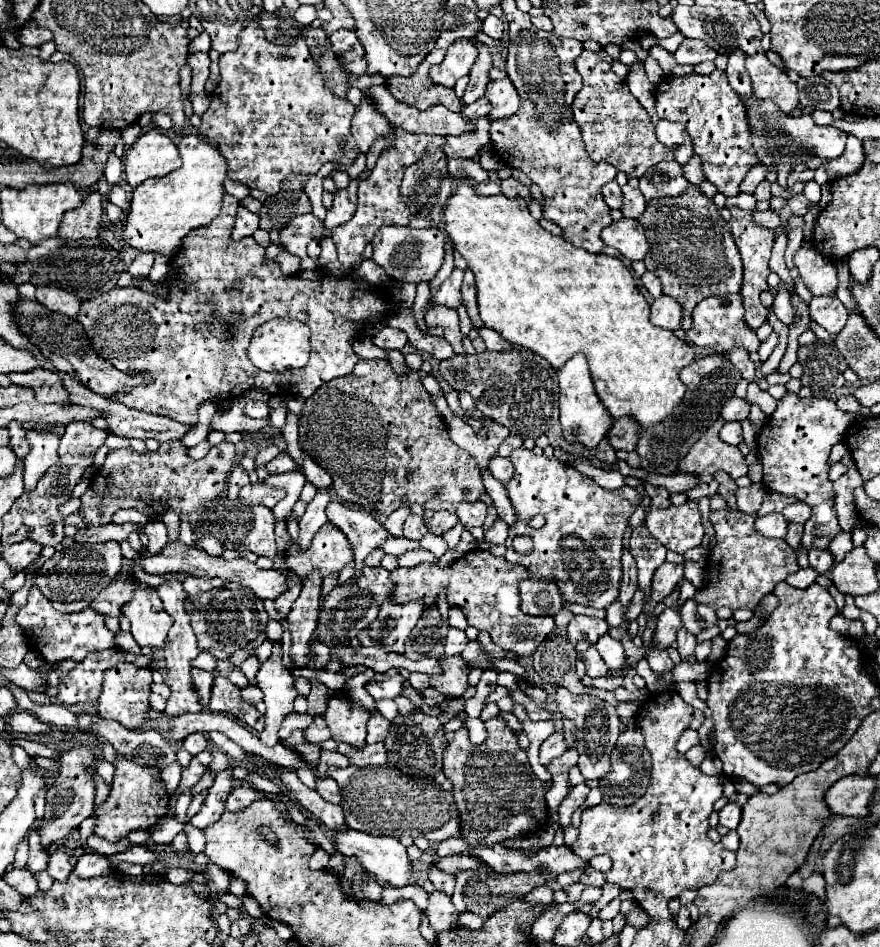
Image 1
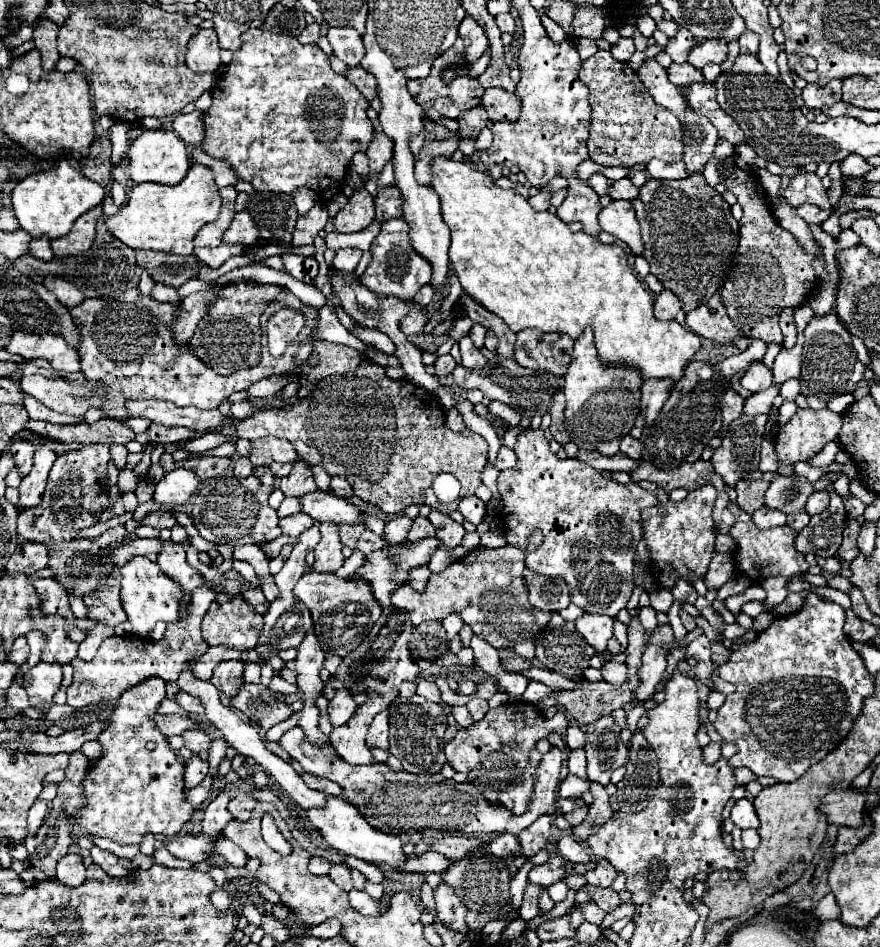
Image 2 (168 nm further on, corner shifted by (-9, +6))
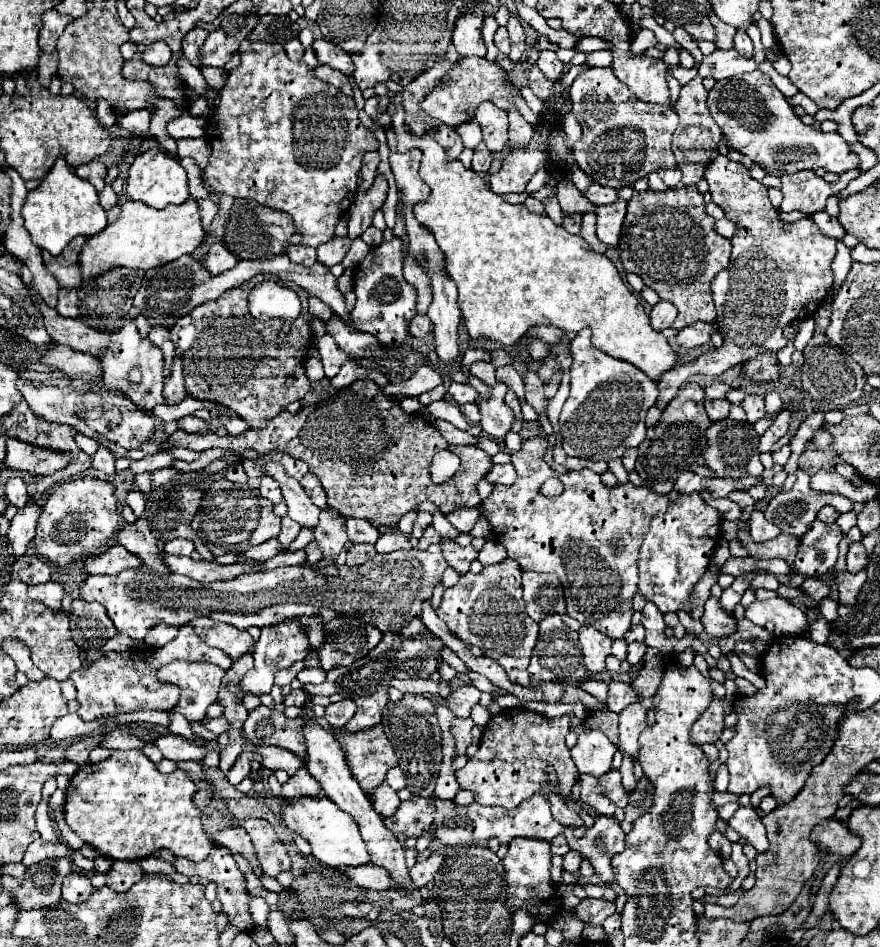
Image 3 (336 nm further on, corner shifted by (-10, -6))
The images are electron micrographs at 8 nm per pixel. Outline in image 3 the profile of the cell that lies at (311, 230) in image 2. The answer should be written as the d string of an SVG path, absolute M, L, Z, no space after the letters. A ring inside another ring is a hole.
M291 244L287 248L287 256L293 260L293 262L299 262L303 266L313 266L317 262L317 256L315 256L315 248L309 248L309 246L303 246L303 244Z

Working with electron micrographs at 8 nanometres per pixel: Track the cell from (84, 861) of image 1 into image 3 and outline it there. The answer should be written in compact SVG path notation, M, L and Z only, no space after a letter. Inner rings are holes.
M115 860L111 870L105 874L107 876L107 886L115 892L127 892L135 882L143 878L143 870L139 868L137 862L121 862Z

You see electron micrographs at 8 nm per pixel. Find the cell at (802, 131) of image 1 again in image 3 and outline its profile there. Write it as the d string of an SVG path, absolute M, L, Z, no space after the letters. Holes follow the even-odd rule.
M715 84L709 92L707 106L731 148L749 156L771 176L817 168L841 174L859 164L857 154L839 132L825 134L813 126L805 126L775 84Z

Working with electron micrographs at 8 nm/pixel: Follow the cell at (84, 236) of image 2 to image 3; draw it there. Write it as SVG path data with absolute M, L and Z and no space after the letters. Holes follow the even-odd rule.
M79 236L73 238L67 246L67 250L63 250L63 254L59 256L51 256L47 252L43 252L43 262L47 266L47 270L57 278L61 288L79 288L83 282L81 276L81 264L79 264L79 252L83 248L87 238Z

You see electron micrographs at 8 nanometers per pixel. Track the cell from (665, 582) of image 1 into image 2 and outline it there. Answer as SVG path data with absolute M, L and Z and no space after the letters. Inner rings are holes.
M660 588L660 592L650 592L650 608L654 608L656 612L668 612L672 602L672 592L666 588Z

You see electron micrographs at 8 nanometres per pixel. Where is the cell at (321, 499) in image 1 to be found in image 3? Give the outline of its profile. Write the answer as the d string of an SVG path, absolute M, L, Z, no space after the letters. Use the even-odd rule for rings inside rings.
M287 618L281 624L261 628L261 638L257 640L257 644L253 648L255 666L243 676L241 692L243 694L265 694L265 692L271 692L275 672L277 670L283 670L283 668L289 668L293 662L303 660L311 650L313 648L309 644L307 630L299 624L299 618Z

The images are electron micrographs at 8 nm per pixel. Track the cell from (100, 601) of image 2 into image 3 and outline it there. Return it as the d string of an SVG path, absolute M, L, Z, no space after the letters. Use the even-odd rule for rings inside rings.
M83 598L71 604L71 636L79 648L101 648L109 638L117 634L107 610L99 602L87 602Z

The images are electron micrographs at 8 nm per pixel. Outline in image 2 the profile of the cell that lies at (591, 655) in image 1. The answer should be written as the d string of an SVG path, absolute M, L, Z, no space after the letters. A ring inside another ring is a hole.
M606 662L600 672L602 672L602 678L604 678L608 684L614 684L614 686L624 684L626 678L628 678L628 668L626 668L626 664L622 664L622 662Z

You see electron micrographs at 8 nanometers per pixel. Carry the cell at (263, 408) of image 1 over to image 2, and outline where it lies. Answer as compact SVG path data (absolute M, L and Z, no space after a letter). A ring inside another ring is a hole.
M234 402L232 404L232 416L236 420L244 420L246 416L252 416L254 412L256 412L256 408L252 402Z

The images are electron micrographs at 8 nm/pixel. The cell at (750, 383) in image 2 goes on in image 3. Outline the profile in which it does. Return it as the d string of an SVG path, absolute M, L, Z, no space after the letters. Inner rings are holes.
M749 394L743 404L741 404L747 412L747 422L749 424L755 424L759 418L765 416L765 400L763 396L757 396L757 394Z

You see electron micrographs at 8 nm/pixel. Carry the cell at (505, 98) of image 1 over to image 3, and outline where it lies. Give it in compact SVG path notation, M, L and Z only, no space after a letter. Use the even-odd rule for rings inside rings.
M483 102L475 110L475 120L481 124L483 142L491 152L499 152L509 144L509 122L505 110L491 102Z

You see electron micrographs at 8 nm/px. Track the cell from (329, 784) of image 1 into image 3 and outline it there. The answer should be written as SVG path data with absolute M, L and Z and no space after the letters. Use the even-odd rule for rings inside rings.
M301 768L295 776L291 776L283 784L283 796L287 796L287 798L321 796L321 786L319 786L319 782L305 768Z

